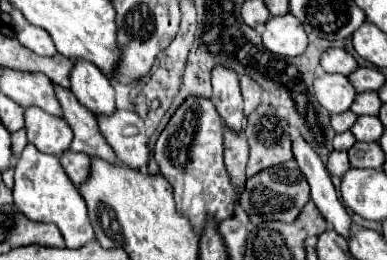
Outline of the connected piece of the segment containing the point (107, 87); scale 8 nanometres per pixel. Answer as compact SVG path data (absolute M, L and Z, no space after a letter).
M91 62L73 64L71 90L93 114L111 114L115 110L113 86L97 66L91 66Z

